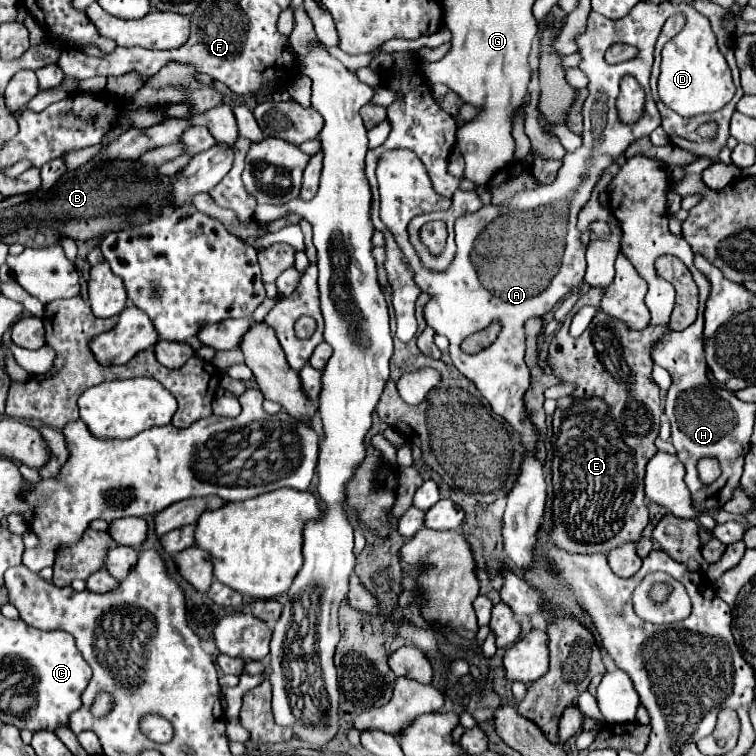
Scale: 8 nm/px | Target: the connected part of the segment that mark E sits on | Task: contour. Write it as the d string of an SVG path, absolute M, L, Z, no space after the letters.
M663 255L655 261L657 274L674 285L677 291L677 299L667 327L649 325L643 331L631 331L621 321L597 313L591 321L591 327L585 329L581 337L569 335L569 323L575 311L579 311L585 305L593 305L599 309L601 291L589 289L575 307L567 313L565 321L561 323L559 331L555 333L551 345L549 345L549 357L547 363L553 369L553 375L561 383L573 383L575 391L567 397L557 399L557 409L553 413L553 515L555 515L555 529L551 533L553 543L567 551L567 553L609 553L615 547L621 547L623 543L637 543L641 539L643 529L649 523L649 511L647 511L647 499L643 491L643 475L645 475L645 463L651 459L651 455L657 453L655 439L659 437L659 387L651 379L653 359L651 359L651 347L659 341L659 335L666 330L681 331L689 327L697 317L697 285L685 267L677 257Z

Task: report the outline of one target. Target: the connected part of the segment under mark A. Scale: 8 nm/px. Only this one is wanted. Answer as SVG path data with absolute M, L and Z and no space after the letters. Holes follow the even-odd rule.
M639 1L627 17L617 19L617 21L611 21L593 11L589 13L587 31L575 39L575 43L579 45L579 53L583 57L583 63L579 67L589 77L589 97L583 105L583 117L585 117L585 131L581 135L583 145L577 151L567 153L563 157L563 165L557 173L557 179L551 185L541 185L541 187L535 187L533 191L523 191L521 205L515 205L515 203L511 203L511 207L503 205L507 211L507 217L503 213L503 207L499 205L485 205L479 211L475 211L475 215L461 215L455 221L457 255L447 271L431 273L421 265L415 249L407 241L409 239L407 223L421 213L449 209L451 199L443 199L439 193L433 191L427 171L413 151L407 151L407 149L387 151L381 157L379 167L377 167L377 181L379 181L379 195L381 195L381 211L379 211L381 221L391 231L399 247L403 247L403 263L411 267L419 289L433 295L433 299L423 309L427 327L431 327L435 333L445 335L449 339L449 353L451 353L453 365L469 381L475 383L475 387L489 401L493 411L511 423L511 427L519 433L521 443L529 449L529 457L521 465L515 487L507 495L507 507L503 515L505 553L509 555L519 575L535 563L539 529L543 525L545 505L547 505L547 485L543 477L543 467L533 457L537 431L531 425L531 421L527 421L523 401L521 401L523 393L529 389L529 369L523 361L523 353L525 353L523 323L531 317L543 317L563 297L567 297L571 289L579 287L585 275L585 267L587 267L587 261L585 261L587 245L581 241L581 233L577 229L579 211L589 201L591 191L601 179L605 167L615 163L617 157L623 155L635 139L649 135L661 125L661 113L651 97L649 77L651 77L653 51L655 51L657 37L667 17L671 17L675 9L686 16L685 25L687 25L687 17L705 17L688 4L655 5L647 1ZM615 43L635 45L639 49L637 59L619 63L619 65L609 65L605 61L605 51ZM627 74L635 75L639 85L647 93L645 115L643 119L631 125L623 125L617 119L617 111L615 111L619 83ZM487 227L491 227L491 241L477 243L479 233ZM513 239L517 241L517 265L515 267L499 265L499 259L505 257L509 241ZM477 247L489 247L489 249L477 249ZM475 253L485 253L485 255L475 257ZM493 319L499 319L503 323L503 329L499 337L495 339L495 343L491 343L487 349L475 355L463 353L459 349L461 341L469 337L471 333L485 329Z

